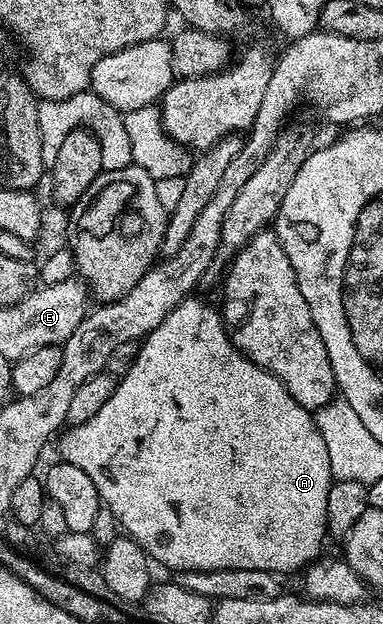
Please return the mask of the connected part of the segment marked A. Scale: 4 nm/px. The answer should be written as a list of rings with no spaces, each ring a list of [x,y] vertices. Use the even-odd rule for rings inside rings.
[[[187,297],[184,302],[176,305],[174,309],[166,317],[164,321],[156,329],[152,329],[147,333],[145,338],[137,344],[134,352],[134,359],[130,363],[126,371],[114,384],[114,392],[112,397],[108,397],[108,401],[104,401],[104,405],[100,405],[100,409],[92,417],[88,417],[88,421],[83,423],[75,423],[69,429],[61,432],[62,440],[58,443],[58,451],[61,462],[77,465],[80,469],[84,469],[84,473],[88,473],[88,477],[92,477],[92,485],[96,485],[98,496],[102,498],[102,502],[108,509],[112,509],[112,513],[118,519],[119,528],[131,539],[146,551],[151,560],[155,564],[158,563],[162,567],[171,567],[171,572],[179,571],[211,571],[212,569],[264,569],[265,571],[273,571],[275,573],[283,573],[282,571],[301,572],[307,565],[315,562],[323,554],[322,542],[328,539],[326,530],[326,514],[328,513],[328,489],[332,482],[330,474],[330,466],[328,465],[328,449],[324,449],[324,437],[320,437],[320,429],[316,425],[313,414],[306,408],[298,404],[292,397],[292,393],[288,393],[288,389],[277,379],[272,373],[268,373],[260,365],[256,365],[246,355],[242,355],[230,344],[230,338],[226,335],[226,329],[222,322],[222,317],[217,306],[209,307],[202,299],[194,299],[195,297]]]

